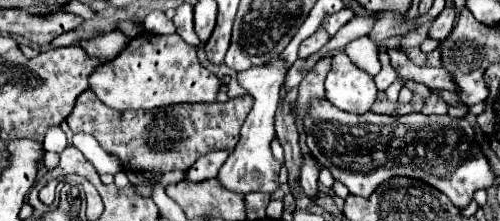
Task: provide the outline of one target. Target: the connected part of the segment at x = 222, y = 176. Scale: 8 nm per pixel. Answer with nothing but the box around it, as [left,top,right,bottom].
[217,57,289,193]

